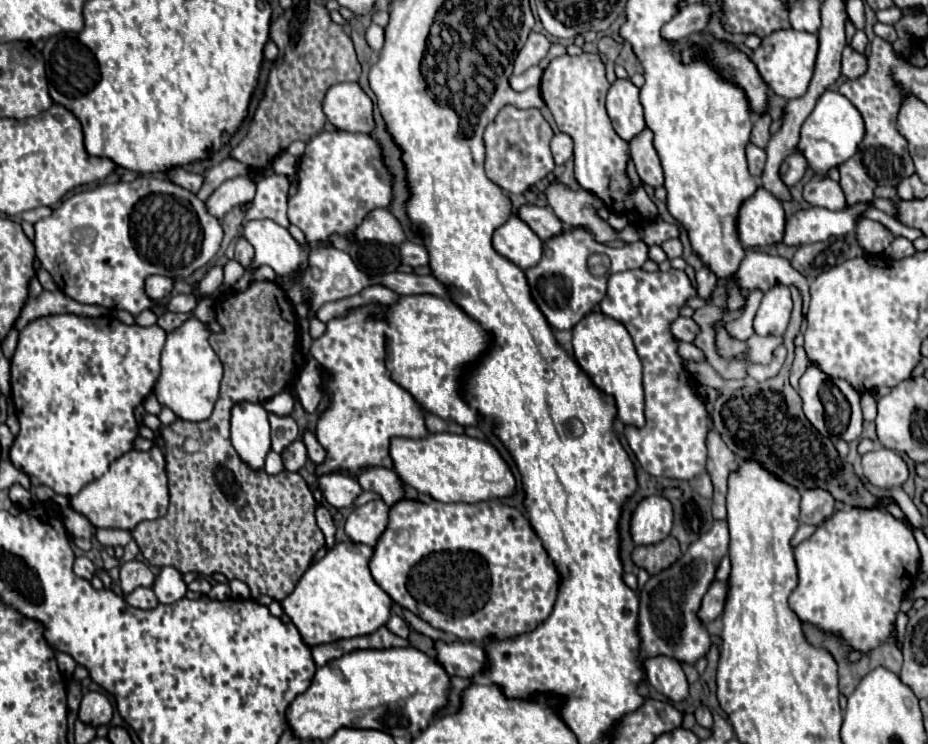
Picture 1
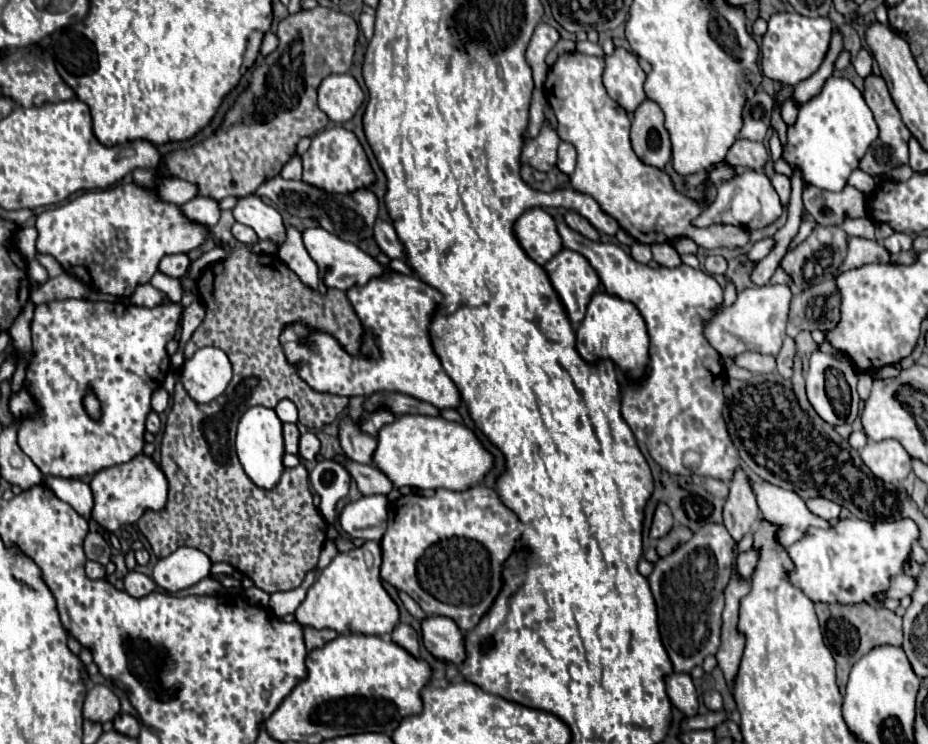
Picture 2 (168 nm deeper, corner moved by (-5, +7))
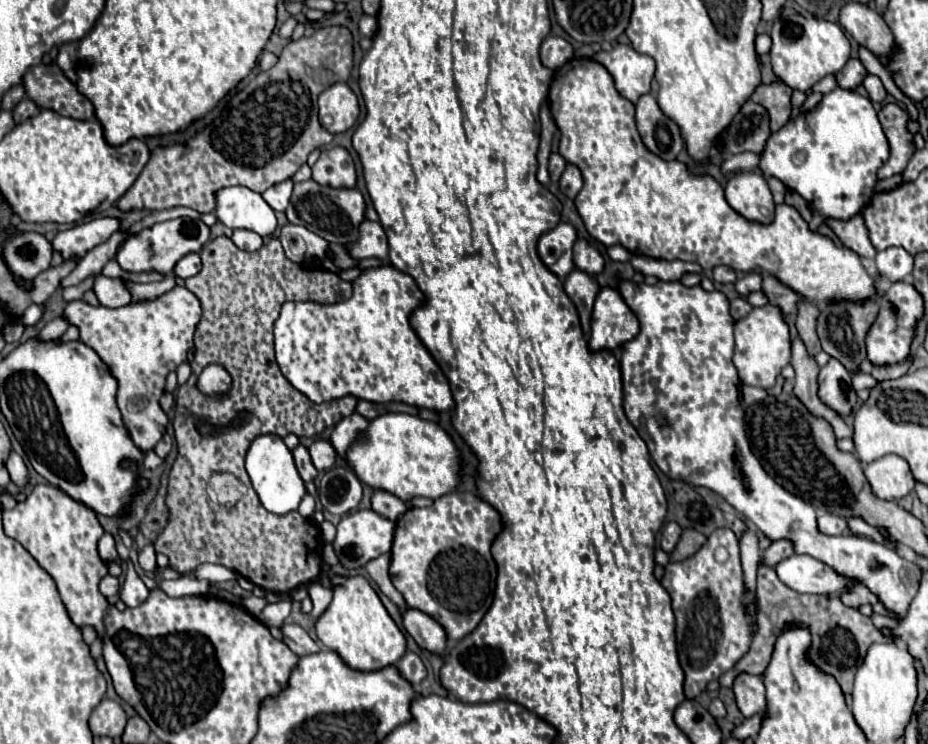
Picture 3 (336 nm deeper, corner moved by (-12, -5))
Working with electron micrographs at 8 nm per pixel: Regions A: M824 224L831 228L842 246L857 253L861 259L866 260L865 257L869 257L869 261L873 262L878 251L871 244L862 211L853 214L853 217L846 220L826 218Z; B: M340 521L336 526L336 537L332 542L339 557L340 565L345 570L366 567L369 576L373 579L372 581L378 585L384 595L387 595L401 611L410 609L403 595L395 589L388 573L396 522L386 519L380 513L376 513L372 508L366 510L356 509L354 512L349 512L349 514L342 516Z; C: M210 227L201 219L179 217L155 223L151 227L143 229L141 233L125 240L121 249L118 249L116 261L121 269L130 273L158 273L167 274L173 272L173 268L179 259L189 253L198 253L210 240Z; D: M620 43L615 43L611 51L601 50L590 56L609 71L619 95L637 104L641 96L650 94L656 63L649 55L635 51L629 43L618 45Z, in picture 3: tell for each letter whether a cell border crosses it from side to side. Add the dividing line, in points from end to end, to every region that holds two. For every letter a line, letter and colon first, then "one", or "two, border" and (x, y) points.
A: one
B: two, border (389, 554), (384, 552), (371, 558), (365, 564), (366, 566)
C: one
D: one

